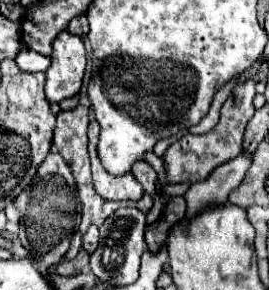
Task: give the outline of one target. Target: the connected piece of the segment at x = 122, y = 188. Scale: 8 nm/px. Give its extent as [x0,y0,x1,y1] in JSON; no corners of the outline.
[89,119,143,201]

